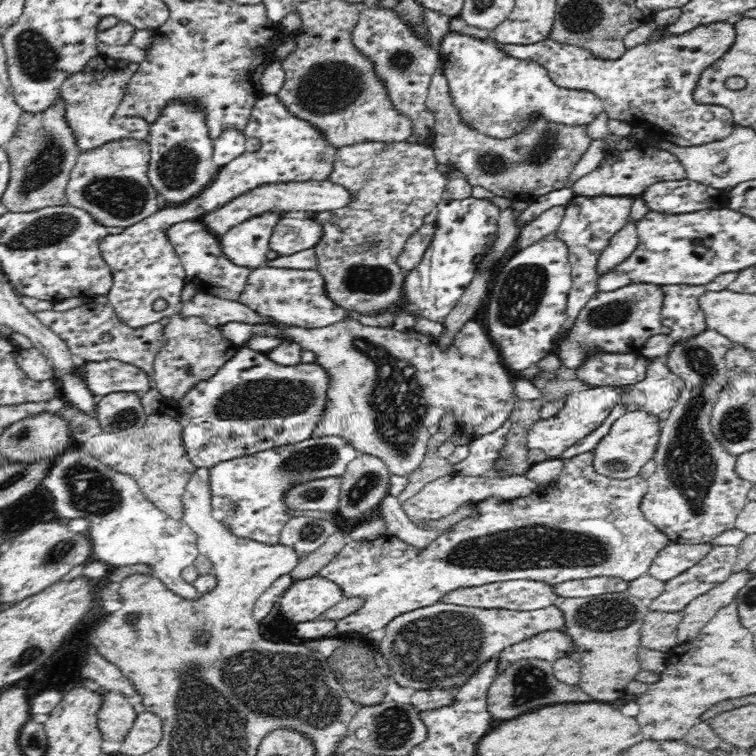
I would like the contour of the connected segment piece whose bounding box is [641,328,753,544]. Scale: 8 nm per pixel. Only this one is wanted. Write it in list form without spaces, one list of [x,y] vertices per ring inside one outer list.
[[[712,329],[700,336],[692,336],[682,344],[672,344],[666,355],[666,367],[684,380],[678,401],[668,412],[668,418],[660,423],[660,436],[653,459],[656,471],[647,479],[648,490],[641,502],[641,511],[658,530],[678,544],[706,544],[724,531],[734,529],[738,513],[748,504],[752,484],[736,473],[737,457],[732,456],[716,439],[710,426],[711,413],[721,390],[728,383],[732,372],[727,368],[725,357],[733,342]]]

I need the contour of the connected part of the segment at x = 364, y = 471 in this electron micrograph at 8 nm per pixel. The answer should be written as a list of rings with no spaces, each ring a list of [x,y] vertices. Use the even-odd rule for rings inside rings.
[[[362,453],[348,463],[341,477],[336,513],[347,520],[360,520],[378,508],[388,493],[391,473],[383,460]]]

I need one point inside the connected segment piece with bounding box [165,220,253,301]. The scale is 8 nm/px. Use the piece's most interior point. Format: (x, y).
(199, 251)

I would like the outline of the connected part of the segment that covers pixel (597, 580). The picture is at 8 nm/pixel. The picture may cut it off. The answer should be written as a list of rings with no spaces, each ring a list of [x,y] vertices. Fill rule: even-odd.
[[[600,576],[582,580],[567,580],[553,585],[553,591],[560,598],[586,598],[588,596],[598,596],[598,594],[624,592],[628,587],[629,583],[625,580]]]

